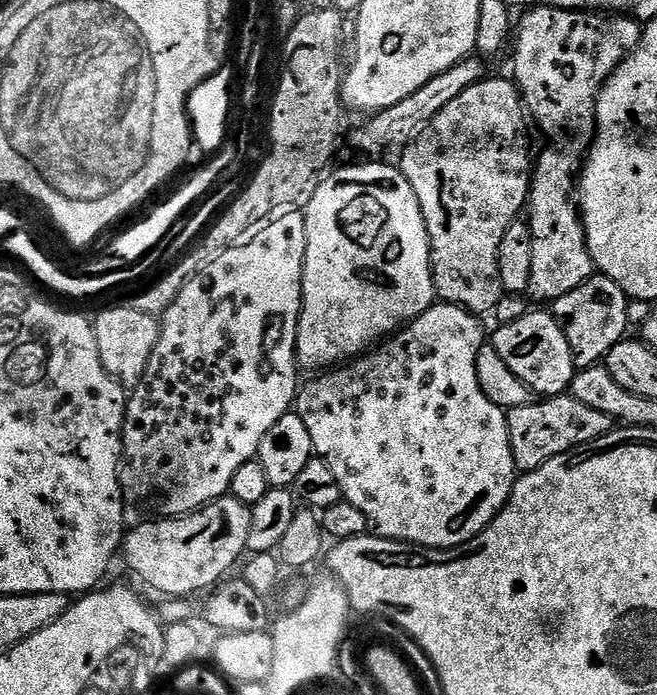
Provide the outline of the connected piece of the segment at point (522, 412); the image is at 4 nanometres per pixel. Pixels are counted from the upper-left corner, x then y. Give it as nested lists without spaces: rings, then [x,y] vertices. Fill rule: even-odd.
[[[571,394],[549,396],[539,402],[510,408],[507,409],[506,415],[510,446],[517,469],[521,473],[538,470],[538,466],[550,462],[550,458],[594,442],[614,428],[611,416],[602,414],[602,410],[594,410],[591,406],[586,406],[586,402],[578,402]]]

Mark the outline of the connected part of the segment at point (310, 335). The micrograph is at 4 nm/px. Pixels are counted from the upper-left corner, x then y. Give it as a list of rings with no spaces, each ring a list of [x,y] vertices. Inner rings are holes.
[[[348,164],[345,168],[340,168],[336,173],[325,175],[324,180],[318,186],[318,190],[314,194],[314,198],[310,198],[307,208],[303,209],[304,221],[306,222],[306,258],[304,259],[304,301],[300,304],[300,321],[298,322],[298,334],[296,335],[296,363],[301,369],[316,368],[312,370],[328,370],[333,366],[339,365],[341,362],[347,362],[371,349],[377,342],[383,341],[392,335],[393,332],[404,327],[405,324],[417,320],[420,315],[427,309],[437,303],[438,297],[436,287],[432,281],[432,251],[430,250],[430,242],[428,241],[428,231],[426,230],[426,222],[424,215],[420,209],[418,198],[414,194],[414,186],[404,177],[403,171],[399,167],[396,168],[392,164]]]

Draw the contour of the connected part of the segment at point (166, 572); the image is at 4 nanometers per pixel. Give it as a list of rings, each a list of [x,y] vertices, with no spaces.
[[[226,495],[187,516],[156,518],[137,528],[129,527],[122,545],[129,570],[164,598],[195,596],[215,587],[247,551],[252,511],[234,497]]]

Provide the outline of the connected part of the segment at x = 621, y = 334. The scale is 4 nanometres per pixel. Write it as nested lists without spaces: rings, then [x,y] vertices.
[[[593,274],[589,280],[582,282],[582,286],[578,286],[578,290],[562,294],[562,298],[551,305],[552,315],[562,326],[566,342],[570,342],[577,369],[599,365],[608,357],[610,350],[629,335],[628,304],[630,305],[630,298],[620,289],[618,282]]]

